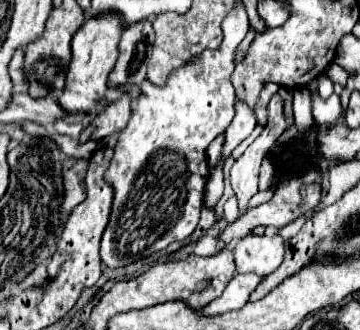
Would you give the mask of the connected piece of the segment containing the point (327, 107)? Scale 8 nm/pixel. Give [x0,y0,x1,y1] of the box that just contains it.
[311,92,341,126]

